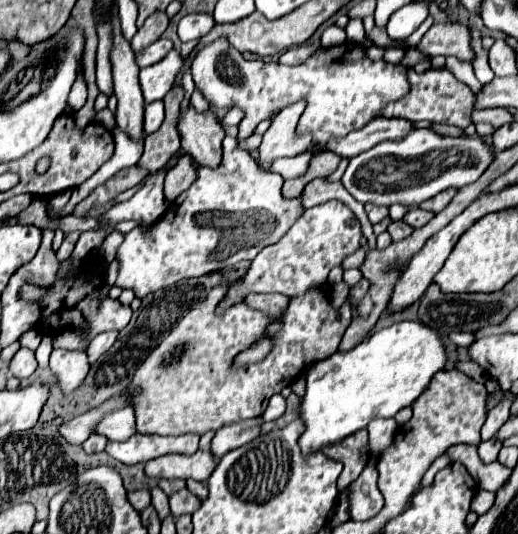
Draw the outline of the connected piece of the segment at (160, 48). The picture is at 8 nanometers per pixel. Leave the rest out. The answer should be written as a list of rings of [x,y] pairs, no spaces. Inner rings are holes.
[[[160,37],[158,41],[154,41],[152,45],[148,45],[146,49],[142,49],[140,53],[136,53],[136,63],[138,67],[148,67],[154,65],[156,61],[164,59],[164,55],[172,49],[172,41],[166,37]]]

